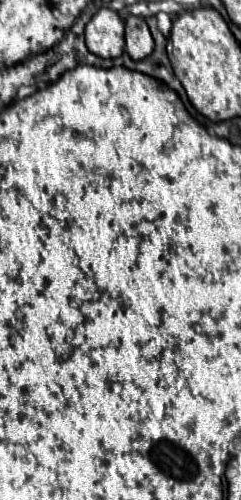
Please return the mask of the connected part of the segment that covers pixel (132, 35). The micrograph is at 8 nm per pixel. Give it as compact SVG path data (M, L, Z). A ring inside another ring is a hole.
M140 16L126 18L126 54L132 60L142 60L154 50L154 40L148 30L148 24Z

